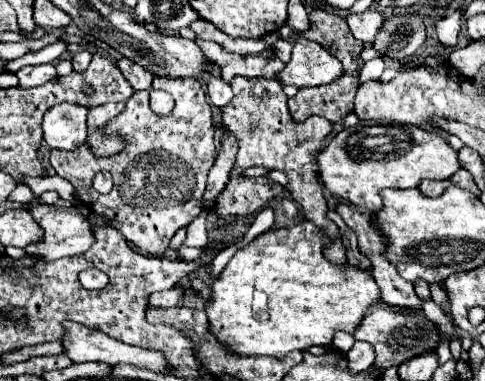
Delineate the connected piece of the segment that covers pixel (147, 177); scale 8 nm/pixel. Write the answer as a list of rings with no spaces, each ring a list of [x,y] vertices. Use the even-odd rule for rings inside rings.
[[[154,77],[152,89],[162,89],[170,93],[176,101],[174,113],[170,117],[158,117],[150,111],[150,91],[136,91],[128,101],[124,111],[116,117],[116,129],[126,135],[126,149],[114,157],[98,159],[94,157],[86,145],[74,149],[74,151],[52,151],[50,153],[50,165],[56,169],[56,173],[70,181],[76,189],[76,195],[82,205],[86,205],[92,213],[104,217],[112,227],[120,229],[126,241],[134,243],[144,253],[164,253],[168,249],[170,239],[180,227],[186,227],[202,209],[202,195],[206,187],[206,177],[210,167],[214,165],[214,125],[210,115],[208,99],[200,87],[200,83],[194,77]],[[108,171],[114,177],[114,187],[108,195],[100,195],[92,187],[92,179],[96,173]]]

